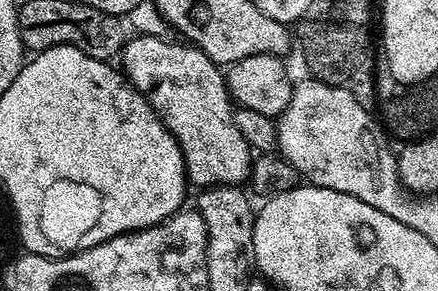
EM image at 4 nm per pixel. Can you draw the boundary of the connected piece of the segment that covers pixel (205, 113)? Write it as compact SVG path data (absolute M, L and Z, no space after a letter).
M131 36L120 54L121 72L126 74L130 84L146 98L158 118L165 123L166 130L176 139L186 164L186 179L191 186L198 185L199 190L204 190L211 189L214 185L241 186L249 182L256 153L250 148L248 139L240 135L240 127L236 127L236 113L232 108L230 92L226 89L223 70L196 46L181 40L168 40L165 36Z

